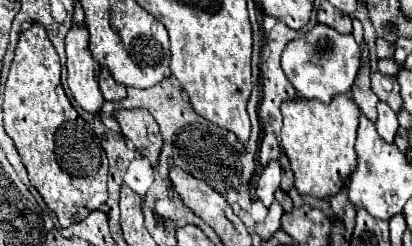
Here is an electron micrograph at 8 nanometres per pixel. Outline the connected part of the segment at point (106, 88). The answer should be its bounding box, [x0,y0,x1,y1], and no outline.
[99,69,127,101]

